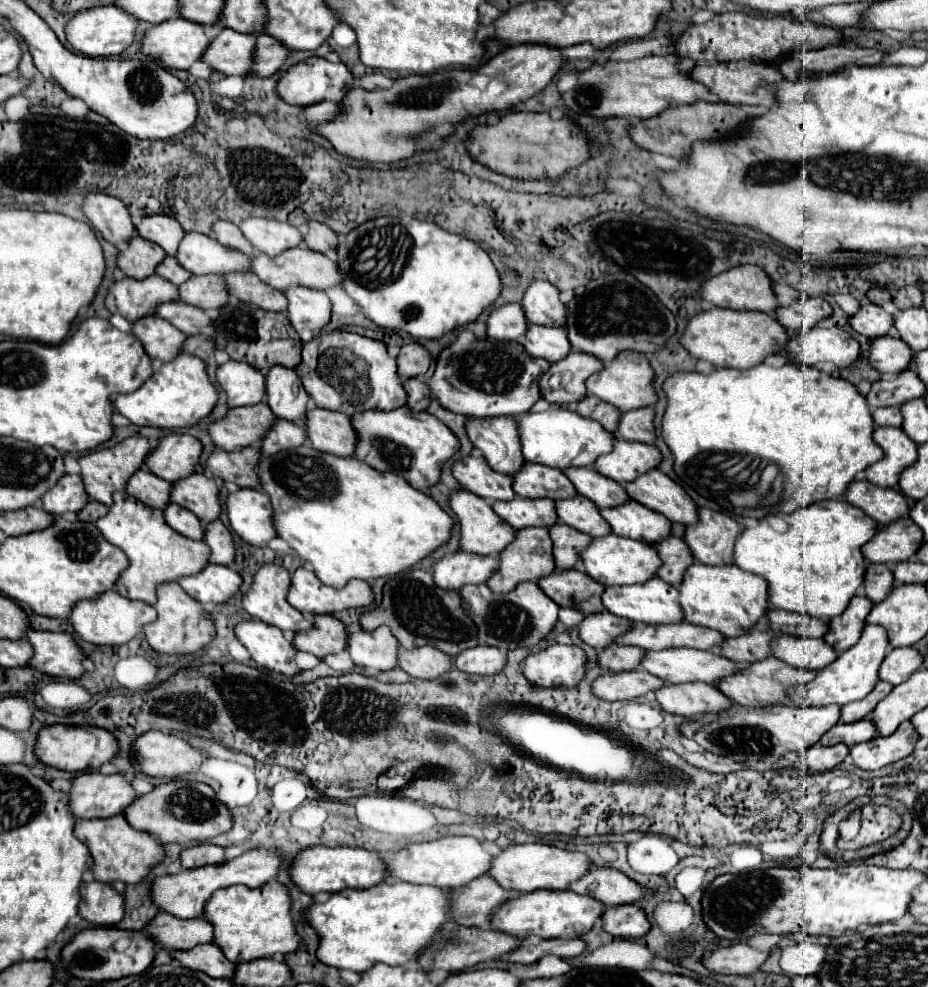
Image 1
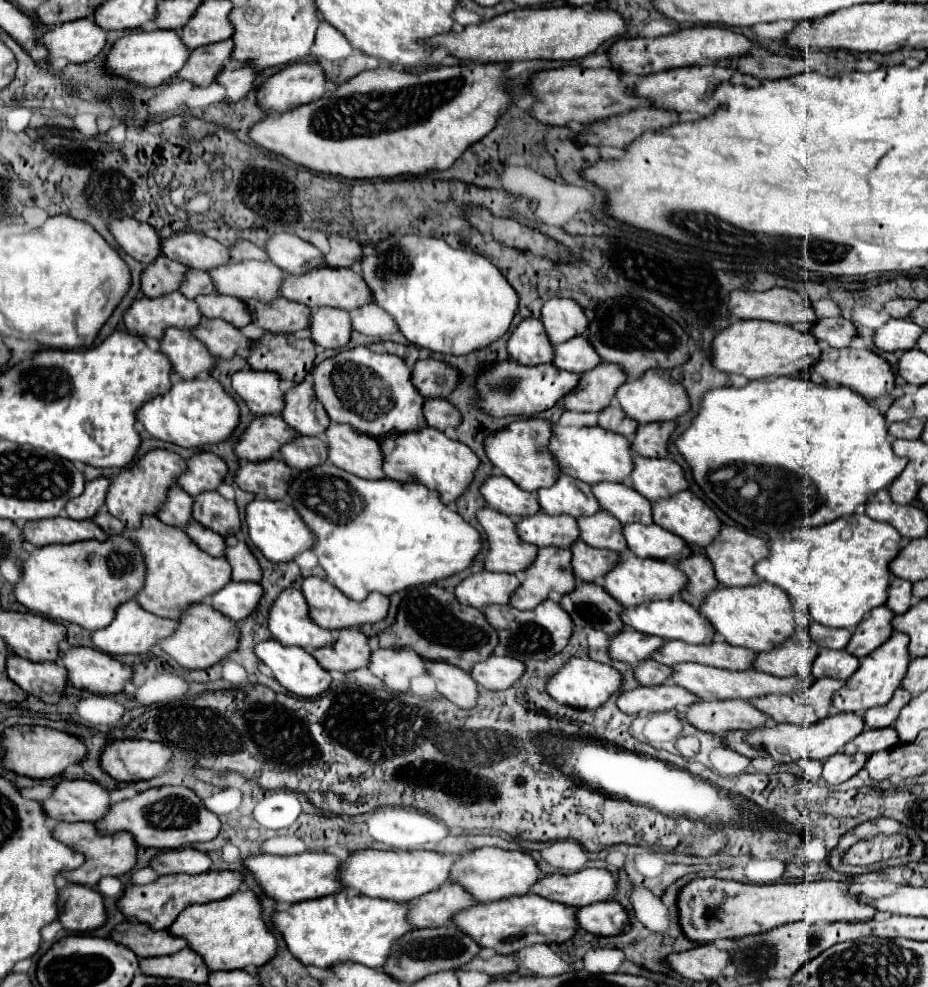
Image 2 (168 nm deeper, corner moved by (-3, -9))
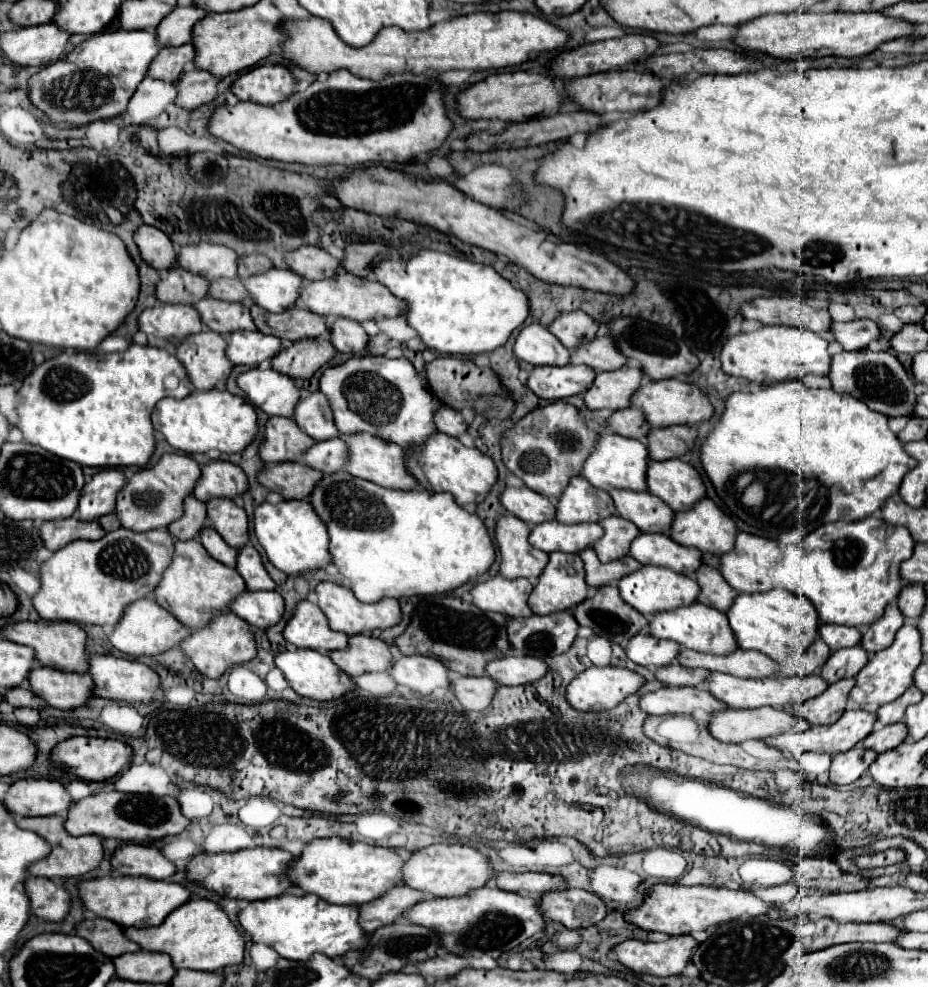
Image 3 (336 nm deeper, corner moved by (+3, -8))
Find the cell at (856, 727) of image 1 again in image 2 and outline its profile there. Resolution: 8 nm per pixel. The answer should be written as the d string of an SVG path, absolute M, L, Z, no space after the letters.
M884 727L884 729L864 729L856 739L852 739L846 747L844 753L866 753L872 755L876 751L892 749L898 743L898 735L894 727Z

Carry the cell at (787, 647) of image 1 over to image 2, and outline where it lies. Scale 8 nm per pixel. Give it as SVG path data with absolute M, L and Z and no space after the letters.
M822 649L812 665L812 675L816 679L822 679L822 677L850 679L858 667L860 667L860 659L856 659L854 655L848 655L848 651Z

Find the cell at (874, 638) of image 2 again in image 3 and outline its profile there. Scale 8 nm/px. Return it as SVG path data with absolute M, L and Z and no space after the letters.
M890 602L882 614L882 618L878 618L876 622L872 622L864 632L862 632L862 640L860 646L868 652L874 654L878 650L884 650L886 646L892 644L894 634L898 632L898 628L904 624L904 616L898 610L896 602Z

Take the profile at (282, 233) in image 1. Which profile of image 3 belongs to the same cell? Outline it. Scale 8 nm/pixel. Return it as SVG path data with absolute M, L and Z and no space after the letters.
M300 246L296 250L286 252L284 256L288 268L302 276L304 280L322 280L336 274L340 260L332 258L326 250L318 246Z

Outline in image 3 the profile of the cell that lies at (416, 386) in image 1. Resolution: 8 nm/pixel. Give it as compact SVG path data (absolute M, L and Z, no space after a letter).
M440 404L440 408L434 412L434 424L436 424L438 432L446 432L448 436L454 436L454 438L464 434L468 428L468 422L464 420L462 412L458 412L446 404Z

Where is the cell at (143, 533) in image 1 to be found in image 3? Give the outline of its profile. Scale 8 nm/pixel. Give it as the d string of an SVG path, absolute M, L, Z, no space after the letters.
M174 540L172 562L164 570L158 586L154 588L154 598L184 626L196 630L196 626L206 626L206 622L210 622L214 610L226 610L230 598L234 598L234 594L244 588L246 586L240 574L234 568L228 568L210 558L198 540Z

